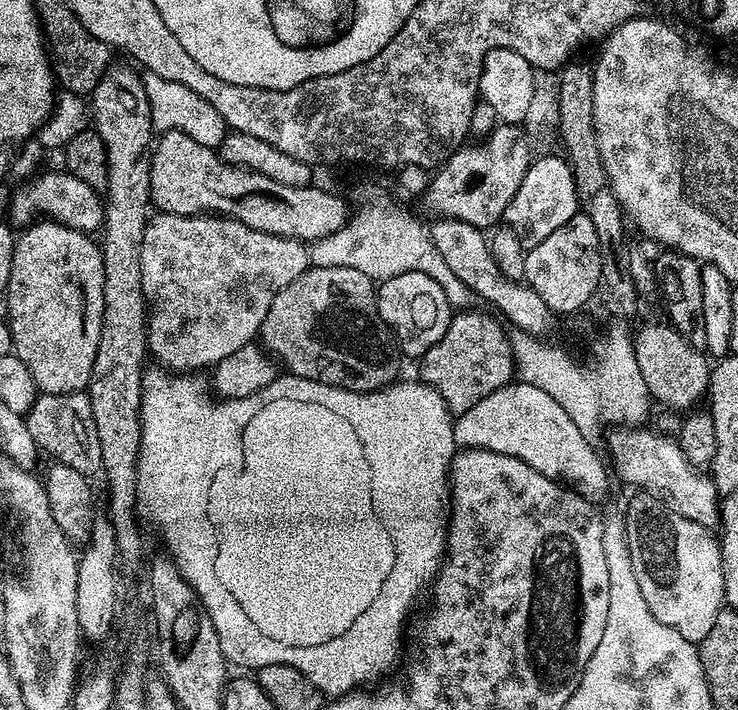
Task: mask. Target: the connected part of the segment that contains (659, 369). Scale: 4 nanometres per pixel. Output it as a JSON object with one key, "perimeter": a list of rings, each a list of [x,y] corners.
{"perimeter":[[[671,323],[644,324],[637,332],[634,332],[634,343],[636,345],[636,357],[638,358],[638,370],[642,370],[642,379],[648,387],[649,397],[676,412],[687,413],[695,409],[699,400],[703,401],[708,394],[708,374],[710,371],[710,360],[699,347],[693,346],[688,339],[673,328]]]}

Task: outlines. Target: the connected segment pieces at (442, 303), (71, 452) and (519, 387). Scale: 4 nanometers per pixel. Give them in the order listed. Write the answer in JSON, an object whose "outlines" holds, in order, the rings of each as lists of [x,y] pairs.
{"outlines":[[[[407,272],[379,281],[376,309],[382,322],[386,322],[386,326],[392,331],[397,349],[405,357],[413,358],[426,354],[446,334],[454,315],[452,303],[446,298],[442,286],[438,286],[438,282],[434,282],[434,278],[430,278],[430,274],[425,272]]],[[[87,391],[70,394],[37,395],[30,406],[26,419],[30,438],[34,438],[37,449],[44,452],[57,464],[70,466],[70,470],[78,470],[86,477],[92,472],[99,473],[102,468],[102,446],[98,442],[98,426],[94,426],[94,410],[90,406]]],[[[519,382],[502,385],[457,415],[453,419],[452,429],[457,449],[481,448],[518,458],[526,462],[526,466],[534,466],[538,474],[565,488],[577,490],[592,502],[608,492],[608,478],[592,449],[593,441],[584,437],[571,421],[570,414],[566,414],[566,410],[562,410],[562,406],[558,406],[550,394],[538,390],[538,386]]]]}

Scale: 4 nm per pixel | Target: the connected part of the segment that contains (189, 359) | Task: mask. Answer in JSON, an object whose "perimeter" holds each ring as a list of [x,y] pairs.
{"perimeter":[[[157,211],[142,234],[142,290],[146,308],[146,348],[157,365],[176,374],[211,369],[234,350],[253,343],[278,290],[286,290],[310,266],[310,252],[301,241],[250,230],[229,216],[172,216]]]}

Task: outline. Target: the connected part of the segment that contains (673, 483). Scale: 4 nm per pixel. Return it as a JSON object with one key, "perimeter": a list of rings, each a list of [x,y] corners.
{"perimeter":[[[616,428],[608,438],[610,456],[617,476],[624,482],[646,490],[665,508],[681,514],[703,528],[712,530],[722,518],[720,496],[711,477],[692,467],[673,437],[666,437],[647,428]]]}

